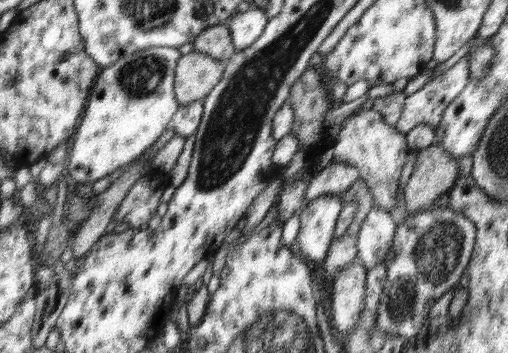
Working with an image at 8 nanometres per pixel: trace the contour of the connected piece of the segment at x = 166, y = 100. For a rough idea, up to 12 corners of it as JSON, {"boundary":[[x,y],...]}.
{"boundary":[[177,47],[103,67],[68,172],[93,184],[142,157],[179,108]]}

